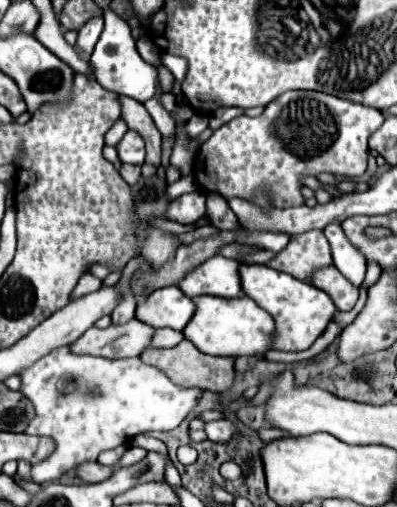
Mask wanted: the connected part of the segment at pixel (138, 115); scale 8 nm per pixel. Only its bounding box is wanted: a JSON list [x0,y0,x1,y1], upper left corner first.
[120,96,160,166]

